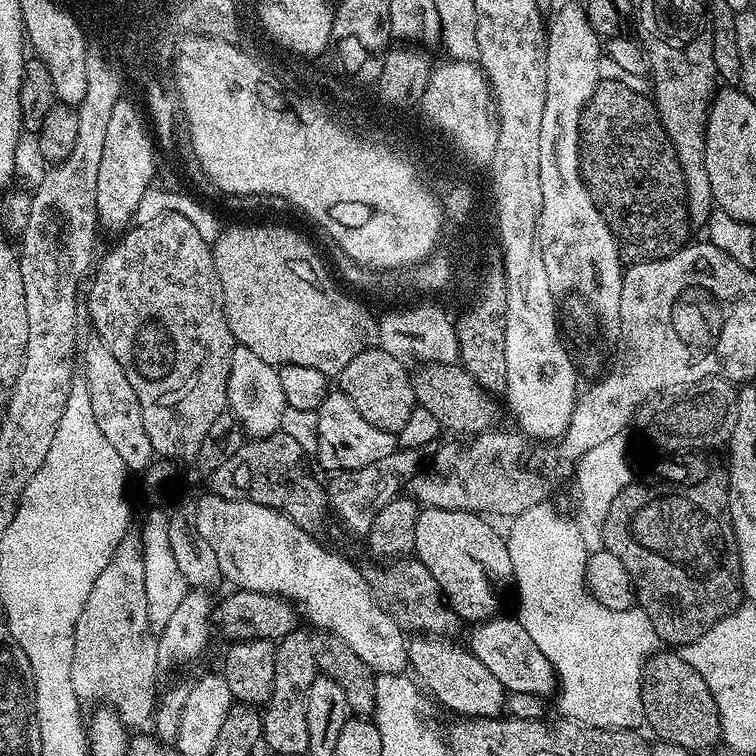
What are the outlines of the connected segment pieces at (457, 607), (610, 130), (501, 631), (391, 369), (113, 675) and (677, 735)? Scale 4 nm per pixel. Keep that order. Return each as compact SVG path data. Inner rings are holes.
M424 508L419 513L414 531L415 559L424 563L426 570L430 570L430 574L434 574L434 582L438 582L443 599L461 621L480 622L491 617L497 611L496 592L488 580L500 580L503 576L508 578L512 575L507 539L501 533L499 536L484 520L487 519L481 513L466 512L462 508L451 508L450 510Z
M600 80L593 91L593 96L586 102L584 109L581 110L580 118L580 170L581 178L589 190L590 197L597 204L597 208L616 239L616 245L620 247L621 257L624 258L659 258L669 256L671 252L676 252L689 243L688 228L690 221L688 219L688 195L686 194L686 184L682 168L678 158L674 154L674 148L667 136L664 135L664 127L660 121L660 115L656 113L655 103L648 100L640 92L635 92L629 85L630 83L623 80Z
M493 615L483 622L477 623L472 632L470 651L486 669L502 684L509 693L521 692L548 698L557 691L558 681L552 663L530 642L530 634L520 625L519 619L508 616ZM549 695L549 696L548 696Z
M379 346L367 348L358 358L350 361L339 374L339 391L344 392L354 402L358 414L370 422L370 426L378 426L378 430L399 433L410 414L418 406L413 377L408 377L404 369L405 361L401 357L390 354Z
M129 534L114 550L106 570L98 574L90 594L86 598L86 606L76 623L74 638L74 654L70 666L70 682L74 686L74 694L80 702L101 700L101 705L115 710L125 726L132 724L147 725L156 711L158 691L156 692L156 674L161 671L158 664L157 633L150 626L148 603L146 602L146 570L144 569L144 549L141 541Z
M664 650L656 652L649 660L645 659L640 673L640 689L642 690L642 710L644 711L644 724L652 727L660 735L659 739L665 744L682 746L690 754L704 752L717 743L721 743L720 715L718 706L710 694L710 686L706 686L706 678L680 657L679 651Z

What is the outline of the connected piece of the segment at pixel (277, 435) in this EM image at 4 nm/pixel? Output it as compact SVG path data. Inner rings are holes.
M277 430L263 438L252 438L242 445L238 454L234 454L234 458L230 458L230 462L222 462L222 466L218 466L218 470L212 473L210 483L213 489L211 491L215 495L227 498L235 494L237 497L252 500L262 506L279 509L295 518L320 516L324 508L326 512L326 492L322 484L320 488L319 482L312 477L312 472L304 465L304 460L306 460L306 454L298 446L298 442L294 442L294 438L290 438L285 432Z

